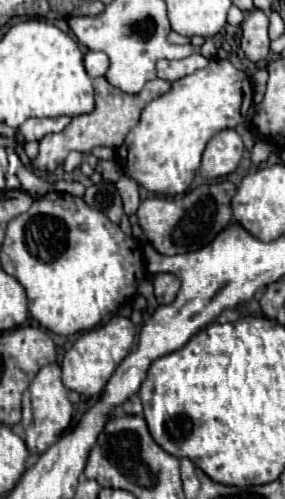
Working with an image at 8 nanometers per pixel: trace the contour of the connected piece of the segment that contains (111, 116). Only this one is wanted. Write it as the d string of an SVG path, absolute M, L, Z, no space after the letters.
M94 78L92 80L94 86L100 86L100 94L96 94L96 108L90 114L80 114L76 116L60 134L50 134L44 136L40 140L40 152L38 156L30 162L34 170L38 170L40 174L52 174L58 170L58 166L62 164L62 160L66 158L68 152L76 150L76 152L90 152L96 146L108 146L108 148L120 148L124 144L126 134L130 132L130 128L136 126L136 122L140 120L140 112L142 108L156 98L156 94L146 86L142 92L138 94L124 94L122 90L114 88L112 84L106 82L106 78Z

